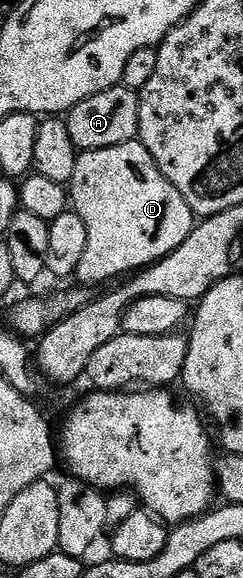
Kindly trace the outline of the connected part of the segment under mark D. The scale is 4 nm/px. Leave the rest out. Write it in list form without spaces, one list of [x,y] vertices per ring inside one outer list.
[[[138,139],[118,147],[81,152],[70,186],[70,205],[86,223],[86,251],[75,276],[84,287],[97,287],[103,281],[153,265],[173,253],[194,228],[194,214],[186,199],[162,175],[158,163]]]

